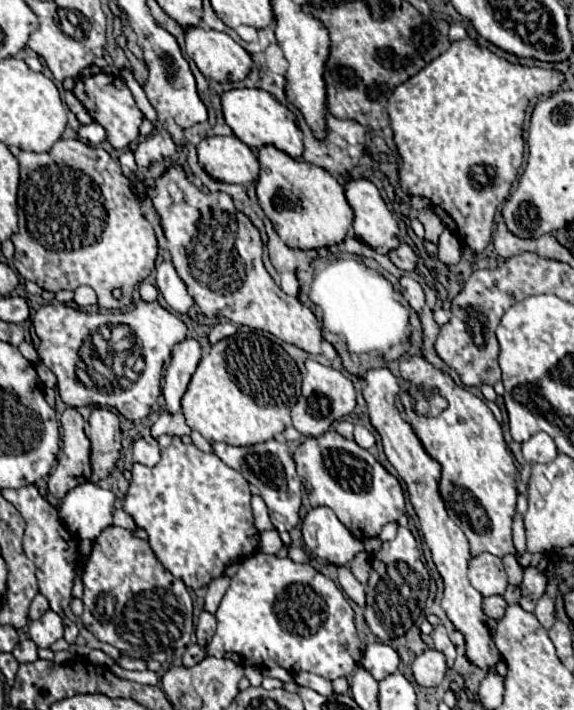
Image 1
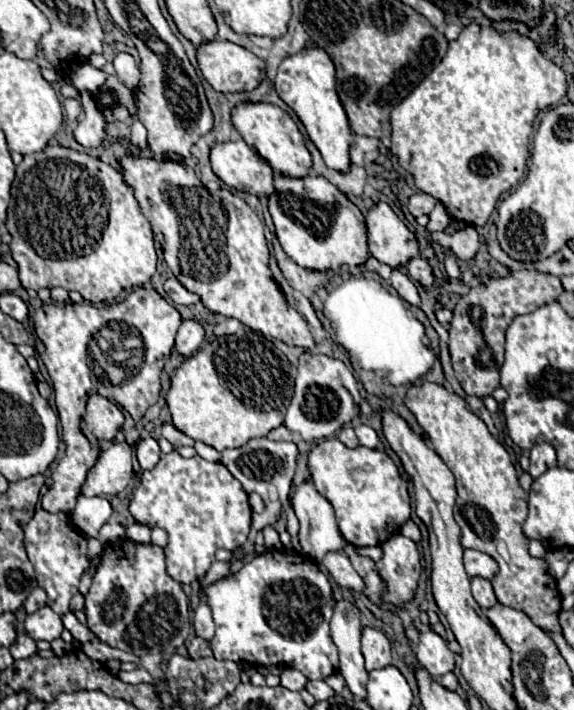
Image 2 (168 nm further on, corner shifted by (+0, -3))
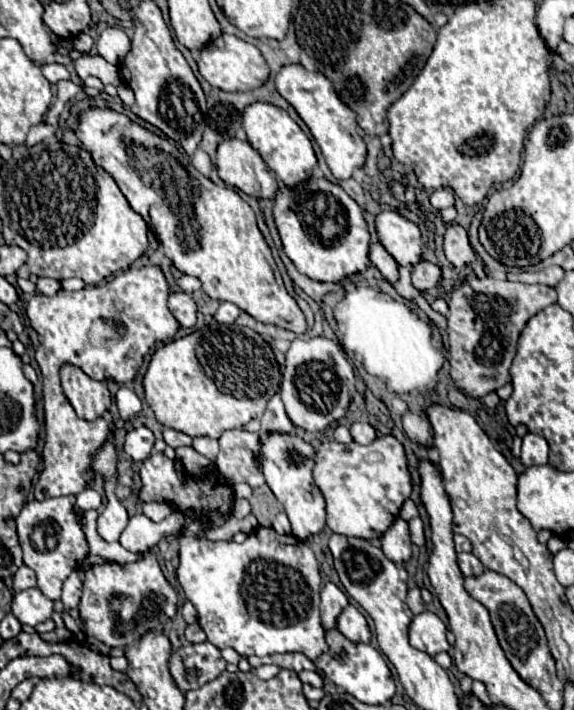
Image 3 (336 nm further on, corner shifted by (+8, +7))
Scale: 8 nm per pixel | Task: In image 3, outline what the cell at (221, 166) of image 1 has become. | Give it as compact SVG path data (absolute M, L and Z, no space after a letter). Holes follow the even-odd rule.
M228 138L218 144L216 170L226 184L254 198L272 198L278 190L278 180L262 156L238 138Z

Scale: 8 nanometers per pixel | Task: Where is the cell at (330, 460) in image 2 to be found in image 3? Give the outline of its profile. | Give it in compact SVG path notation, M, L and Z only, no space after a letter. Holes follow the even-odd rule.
M378 436L368 446L362 446L358 442L340 444L336 440L322 442L320 448L316 450L312 474L314 474L316 486L320 488L320 492L326 498L326 516L328 516L326 522L328 522L330 530L336 534L344 534L344 536L380 538L380 534L384 534L384 530L388 530L388 526L398 518L404 500L412 492L404 448L394 436Z

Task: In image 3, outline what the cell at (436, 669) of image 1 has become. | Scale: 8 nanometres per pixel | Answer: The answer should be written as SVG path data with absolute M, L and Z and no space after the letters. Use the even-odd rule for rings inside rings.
M422 612L414 616L410 624L410 644L426 652L428 656L436 656L438 652L448 652L450 644L446 640L444 622L432 612Z

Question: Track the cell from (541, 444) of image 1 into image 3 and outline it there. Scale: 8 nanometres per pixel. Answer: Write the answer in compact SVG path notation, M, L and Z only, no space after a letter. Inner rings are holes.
M526 434L522 438L522 456L524 466L540 466L548 462L548 442L538 434Z

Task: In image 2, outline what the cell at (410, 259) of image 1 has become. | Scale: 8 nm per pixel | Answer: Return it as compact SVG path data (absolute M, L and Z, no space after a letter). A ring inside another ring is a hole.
M414 258L408 262L408 274L412 280L420 282L424 288L432 288L434 286L434 272L432 272L432 266L422 260L422 258Z

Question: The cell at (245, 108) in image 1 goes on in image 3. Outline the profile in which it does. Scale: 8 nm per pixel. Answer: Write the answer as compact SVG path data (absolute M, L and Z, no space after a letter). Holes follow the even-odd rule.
M252 102L242 112L242 128L244 128L252 148L260 152L266 166L286 186L296 186L298 182L306 180L312 174L312 168L316 166L312 142L302 132L302 128L288 116L286 110L282 110L274 104L268 104L268 102Z

